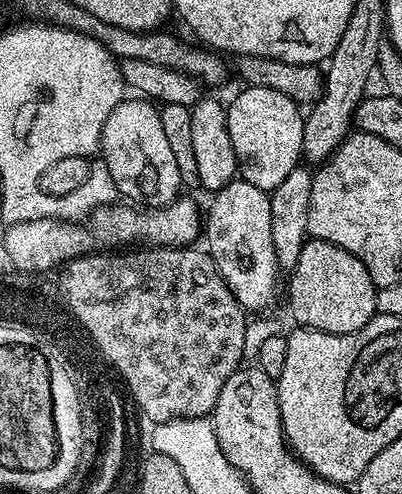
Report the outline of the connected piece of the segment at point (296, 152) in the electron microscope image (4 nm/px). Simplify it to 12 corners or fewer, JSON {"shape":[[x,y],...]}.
{"shape":[[251,85],[225,110],[239,177],[272,191],[302,160],[297,102]]}

